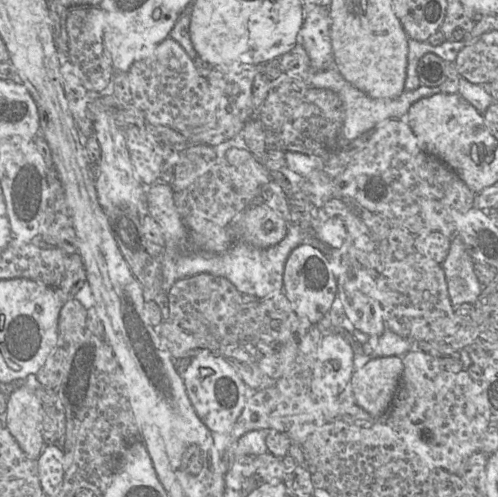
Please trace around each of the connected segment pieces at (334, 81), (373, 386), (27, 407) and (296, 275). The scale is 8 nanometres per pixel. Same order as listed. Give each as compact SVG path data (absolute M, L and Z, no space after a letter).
M335 67L325 70L311 71L306 83L310 87L332 90L341 98L344 111L344 119L341 127L342 142L351 142L363 133L372 131L380 121L405 121L407 112L414 102L442 92L440 87L426 87L421 84L421 86L415 90L405 90L396 98L372 98L347 82Z
M386 356L368 361L351 378L355 403L375 418L390 408L403 371L402 357Z
M31 381L21 384L7 398L3 424L21 449L33 459L41 454L45 443L42 436L43 405Z
M299 245L291 251L286 260L283 293L299 318L316 325L337 299L337 282L332 272L332 264L318 249L311 245Z

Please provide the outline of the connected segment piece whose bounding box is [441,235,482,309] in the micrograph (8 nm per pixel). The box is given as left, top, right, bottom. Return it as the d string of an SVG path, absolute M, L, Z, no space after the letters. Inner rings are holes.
M453 236L448 254L441 266L454 309L462 303L473 304L481 292L482 285L474 273L474 264L461 238Z

